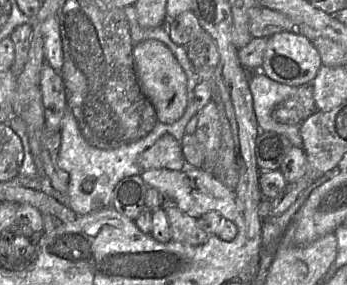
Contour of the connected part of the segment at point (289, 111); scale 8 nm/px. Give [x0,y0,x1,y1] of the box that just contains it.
[274,84,315,125]

